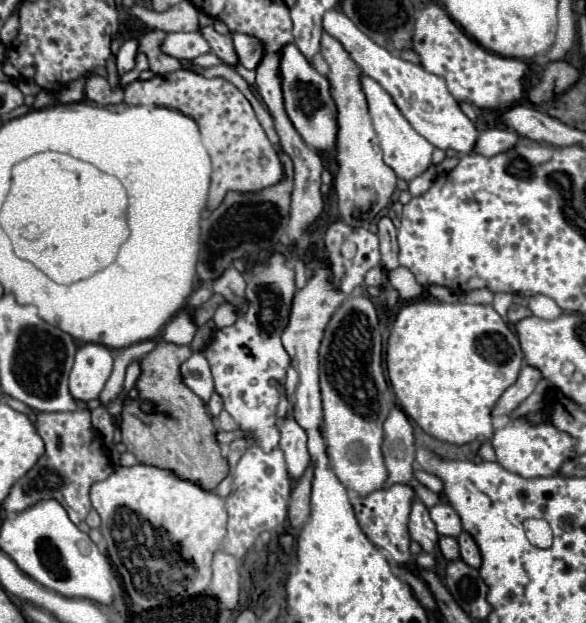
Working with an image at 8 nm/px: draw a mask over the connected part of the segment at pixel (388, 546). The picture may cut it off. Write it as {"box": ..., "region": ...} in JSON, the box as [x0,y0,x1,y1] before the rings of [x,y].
{"box":[351,485,415,565],"region":[[[391,485],[389,489],[377,489],[365,497],[361,495],[351,495],[351,505],[355,509],[355,517],[359,521],[359,527],[365,531],[365,503],[375,505],[375,547],[385,551],[397,565],[407,565],[411,561],[411,551],[409,551],[409,513],[411,513],[411,501],[415,499],[413,489],[407,485]]]}

